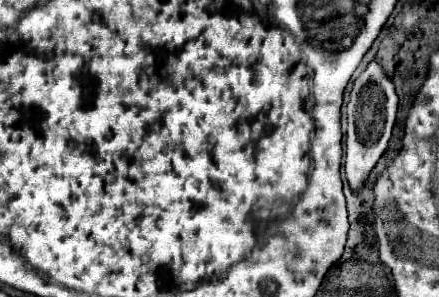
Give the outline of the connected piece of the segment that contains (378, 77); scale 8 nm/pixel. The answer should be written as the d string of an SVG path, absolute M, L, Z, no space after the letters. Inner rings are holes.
M373 60L367 70L355 80L349 104L347 104L347 152L345 152L345 174L351 190L357 194L363 186L377 160L387 148L391 130L397 116L397 94L393 82L383 74L381 66Z

